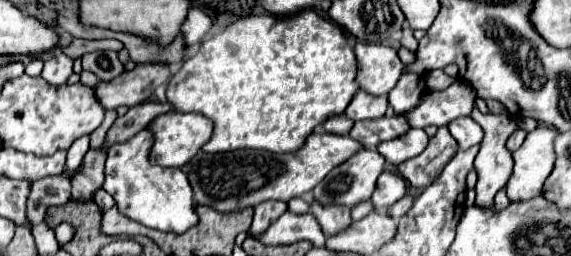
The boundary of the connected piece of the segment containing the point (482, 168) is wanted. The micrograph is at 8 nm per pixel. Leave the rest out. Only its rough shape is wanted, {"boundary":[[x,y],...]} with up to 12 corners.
{"boundary":[[480,114],[484,130],[474,160],[476,206],[492,208],[494,194],[512,174],[508,136],[518,128],[510,114]]}

